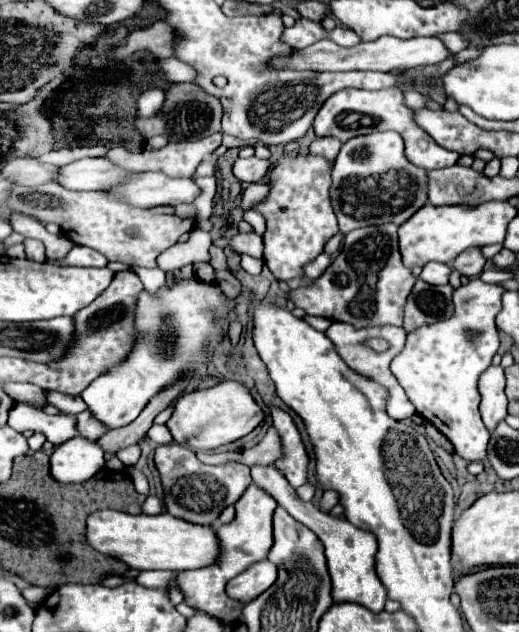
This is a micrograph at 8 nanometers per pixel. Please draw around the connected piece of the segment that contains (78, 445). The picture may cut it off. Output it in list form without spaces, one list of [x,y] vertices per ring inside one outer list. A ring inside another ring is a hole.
[[[75,436],[57,446],[51,454],[51,474],[63,484],[85,482],[105,466],[103,454],[105,452],[99,448],[99,442]]]

